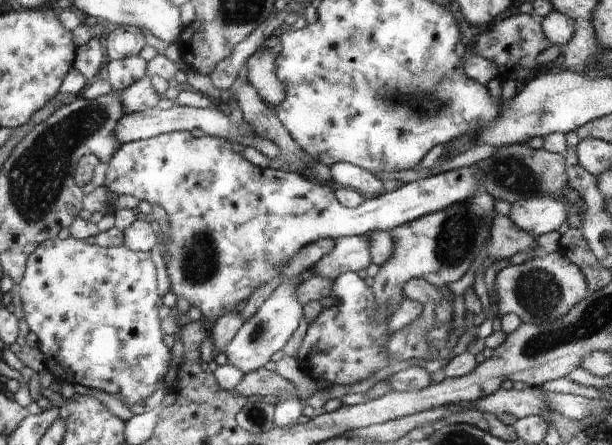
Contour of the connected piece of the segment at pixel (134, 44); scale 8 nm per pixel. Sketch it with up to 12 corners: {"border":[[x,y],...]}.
{"border":[[121,25],[103,45],[107,59],[138,55],[146,40],[138,27]]}

